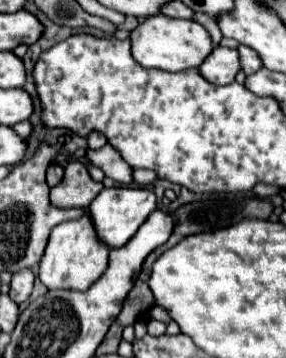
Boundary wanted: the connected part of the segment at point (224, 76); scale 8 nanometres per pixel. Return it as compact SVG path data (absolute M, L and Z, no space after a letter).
M217 45L213 49L213 55L205 59L205 63L199 67L201 75L213 83L213 85L229 85L235 81L235 75L241 71L241 61L237 49L227 49Z

